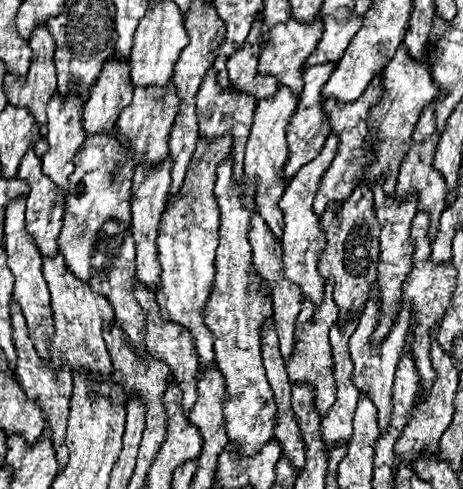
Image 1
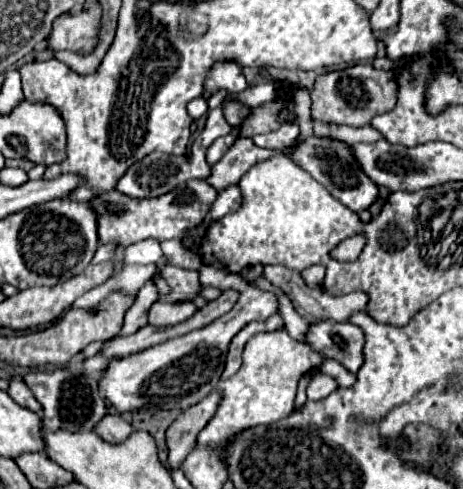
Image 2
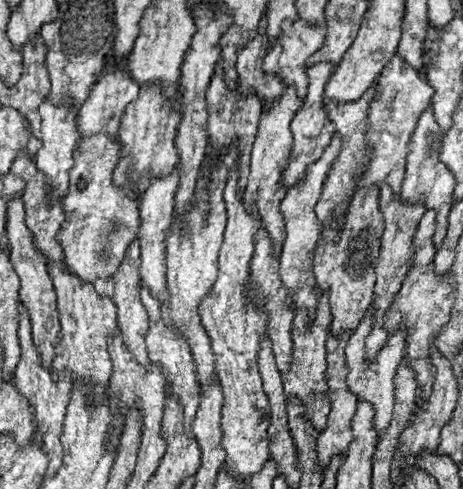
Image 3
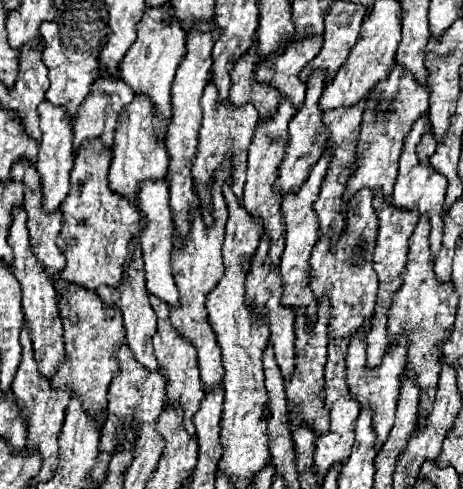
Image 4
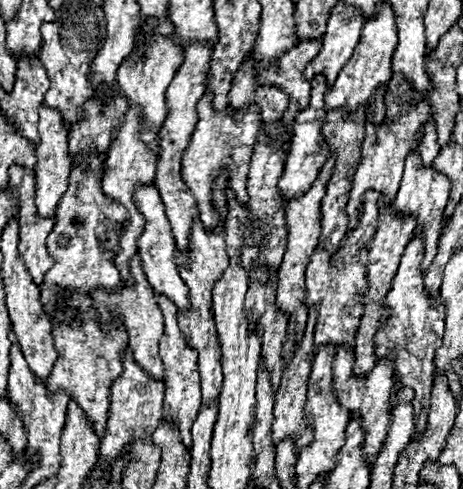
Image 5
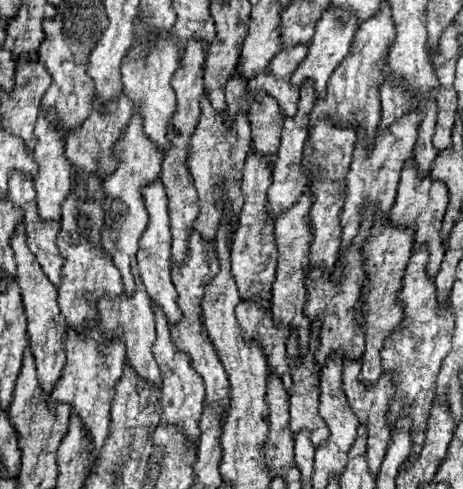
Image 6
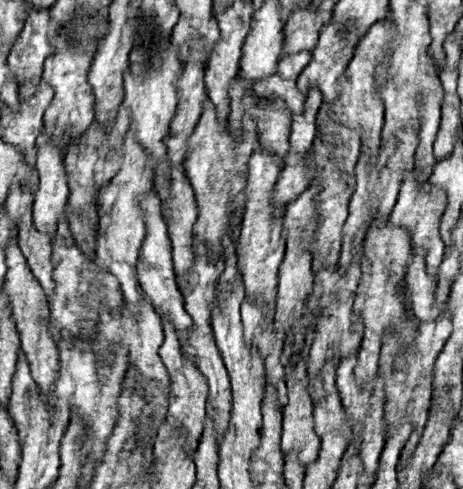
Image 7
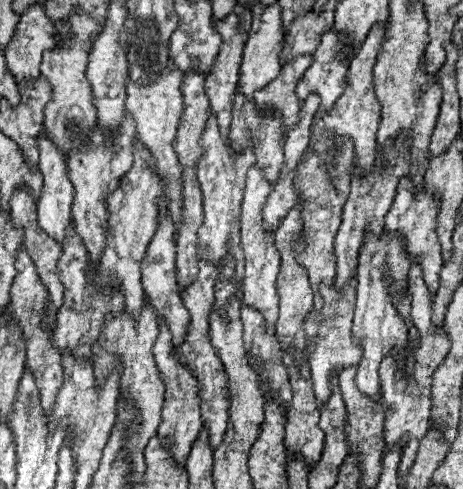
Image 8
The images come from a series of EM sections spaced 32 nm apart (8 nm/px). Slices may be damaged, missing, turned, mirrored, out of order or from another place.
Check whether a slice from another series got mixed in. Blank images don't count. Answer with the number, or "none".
2

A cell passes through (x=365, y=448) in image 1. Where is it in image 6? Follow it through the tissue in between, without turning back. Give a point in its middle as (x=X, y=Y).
(x=356, y=487)

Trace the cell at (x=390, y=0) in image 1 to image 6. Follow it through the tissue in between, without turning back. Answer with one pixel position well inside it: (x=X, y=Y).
(x=353, y=100)

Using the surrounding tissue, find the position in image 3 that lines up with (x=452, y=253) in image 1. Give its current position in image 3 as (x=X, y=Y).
(x=456, y=254)

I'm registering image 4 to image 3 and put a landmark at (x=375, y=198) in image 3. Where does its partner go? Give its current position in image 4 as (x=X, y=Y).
(x=370, y=198)

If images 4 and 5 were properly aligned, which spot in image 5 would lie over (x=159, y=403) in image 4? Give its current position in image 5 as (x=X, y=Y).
(x=160, y=408)

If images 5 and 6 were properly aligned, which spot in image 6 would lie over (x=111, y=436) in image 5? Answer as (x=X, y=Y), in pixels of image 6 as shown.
(x=110, y=438)

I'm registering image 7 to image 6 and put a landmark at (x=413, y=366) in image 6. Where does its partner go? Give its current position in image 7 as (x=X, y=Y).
(x=414, y=347)

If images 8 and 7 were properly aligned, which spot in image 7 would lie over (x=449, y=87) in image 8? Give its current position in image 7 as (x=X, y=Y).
(x=451, y=90)

